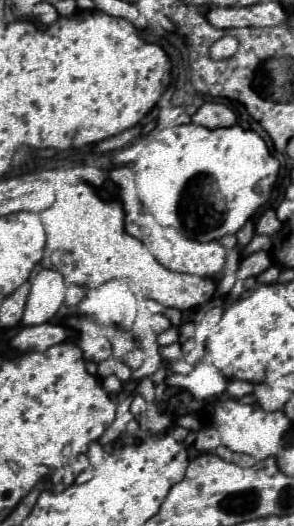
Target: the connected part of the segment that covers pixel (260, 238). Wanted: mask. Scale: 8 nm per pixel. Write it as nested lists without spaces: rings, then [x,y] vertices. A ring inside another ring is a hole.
[[[255,235],[249,245],[241,247],[239,257],[243,259],[243,257],[247,257],[249,253],[253,253],[253,251],[257,251],[257,249],[269,249],[269,247],[271,247],[271,237],[269,237],[269,235]]]

